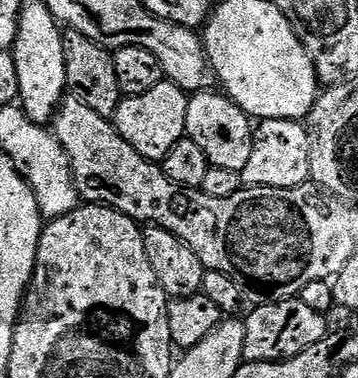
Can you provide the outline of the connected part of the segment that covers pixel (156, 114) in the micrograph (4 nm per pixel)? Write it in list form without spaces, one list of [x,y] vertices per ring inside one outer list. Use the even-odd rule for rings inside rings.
[[[164,79],[157,83],[157,87],[145,91],[145,95],[124,97],[113,118],[115,130],[121,135],[121,139],[125,139],[125,143],[129,143],[129,147],[133,147],[133,151],[141,154],[146,161],[162,163],[187,132],[187,98],[188,94],[184,93],[181,87]]]

